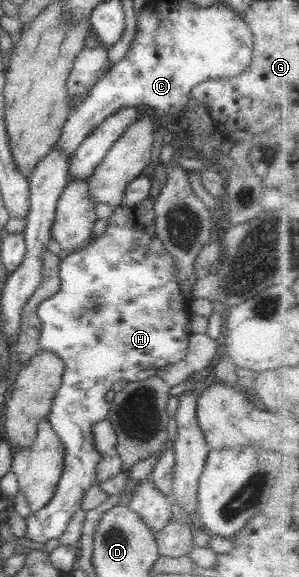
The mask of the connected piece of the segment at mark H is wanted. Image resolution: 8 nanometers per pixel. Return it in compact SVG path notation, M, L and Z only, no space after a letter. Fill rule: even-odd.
M150 196L143 202L129 206L121 204L113 208L114 212L111 217L108 218L109 225L105 231L102 231L100 236L95 236L92 240L79 249L72 251L64 260L60 260L60 290L53 296L46 298L40 302L38 306L38 315L42 322L42 329L40 334L40 350L51 351L56 354L64 362L64 373L62 376L62 383L59 390L55 393L52 400L51 410L49 411L47 422L49 426L53 428L53 431L57 433L59 439L65 449L64 467L62 470L61 478L57 483L53 498L49 499L49 502L41 509L32 512L26 518L27 533L26 538L33 540L33 542L46 543L51 538L58 538L65 530L67 530L69 521L74 512L81 509L81 501L83 500L85 491L96 480L96 466L97 463L103 458L103 454L94 446L93 438L93 425L94 423L105 422L108 419L108 412L110 411L110 403L105 401L105 394L112 390L111 386L118 380L138 381L149 377L155 378L158 368L167 366L168 364L175 364L185 358L188 353L188 332L186 326L188 326L188 320L190 320L190 306L184 295L181 294L181 288L179 282L177 282L177 268L173 255L162 245L162 242L158 240L156 235L156 227L154 224L154 208L153 201Z

